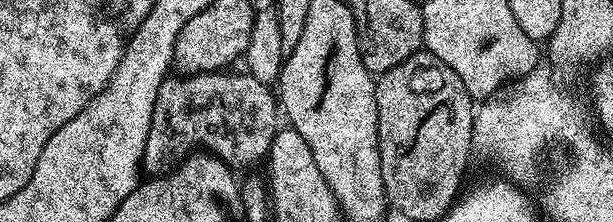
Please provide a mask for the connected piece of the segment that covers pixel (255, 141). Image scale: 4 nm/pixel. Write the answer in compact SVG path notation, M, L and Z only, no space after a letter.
M224 70L220 71L202 71L199 75L182 75L180 73L170 74L163 81L163 85L159 85L159 93L155 97L155 113L151 117L151 133L147 133L147 145L143 149L143 157L141 165L144 174L149 177L164 175L173 170L178 163L187 155L194 154L198 149L202 152L219 157L228 167L240 169L240 167L253 167L256 163L264 164L266 162L269 150L271 149L271 141L277 136L279 124L277 124L277 115L279 119L279 99L275 94L274 88L268 83L259 81L255 77L251 77L247 73L241 75L225 75Z

